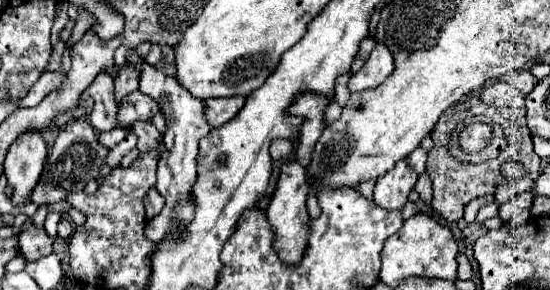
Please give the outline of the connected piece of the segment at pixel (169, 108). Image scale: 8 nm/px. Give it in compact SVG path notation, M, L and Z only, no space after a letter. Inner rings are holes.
M142 61L140 65L132 65L132 63L124 63L122 67L136 67L138 71L138 83L140 83L140 91L150 95L152 99L158 101L164 119L166 119L166 131L164 131L164 145L166 145L166 155L160 157L158 161L158 171L156 171L156 189L160 191L160 195L166 199L166 213L158 215L150 225L146 225L146 237L152 243L158 243L164 237L164 231L168 231L168 219L162 221L162 217L170 217L172 219L172 209L176 207L176 201L184 195L188 195L188 191L192 189L192 183L196 181L196 149L198 149L198 141L208 135L210 127L204 119L204 105L202 101L198 101L196 97L188 95L188 91L184 91L174 77L166 75L164 71L160 71L158 67Z

